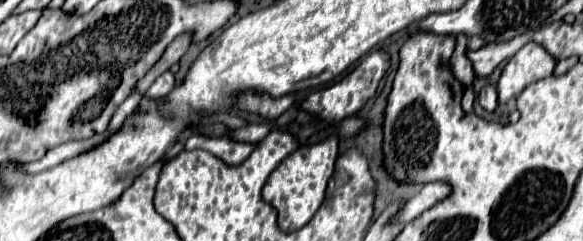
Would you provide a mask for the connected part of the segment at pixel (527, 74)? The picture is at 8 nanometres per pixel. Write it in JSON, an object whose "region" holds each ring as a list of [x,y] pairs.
{"region":[[[527,42],[501,72],[501,80],[497,84],[499,102],[507,102],[513,96],[519,96],[531,82],[547,78],[553,74],[557,60],[539,44]]]}

